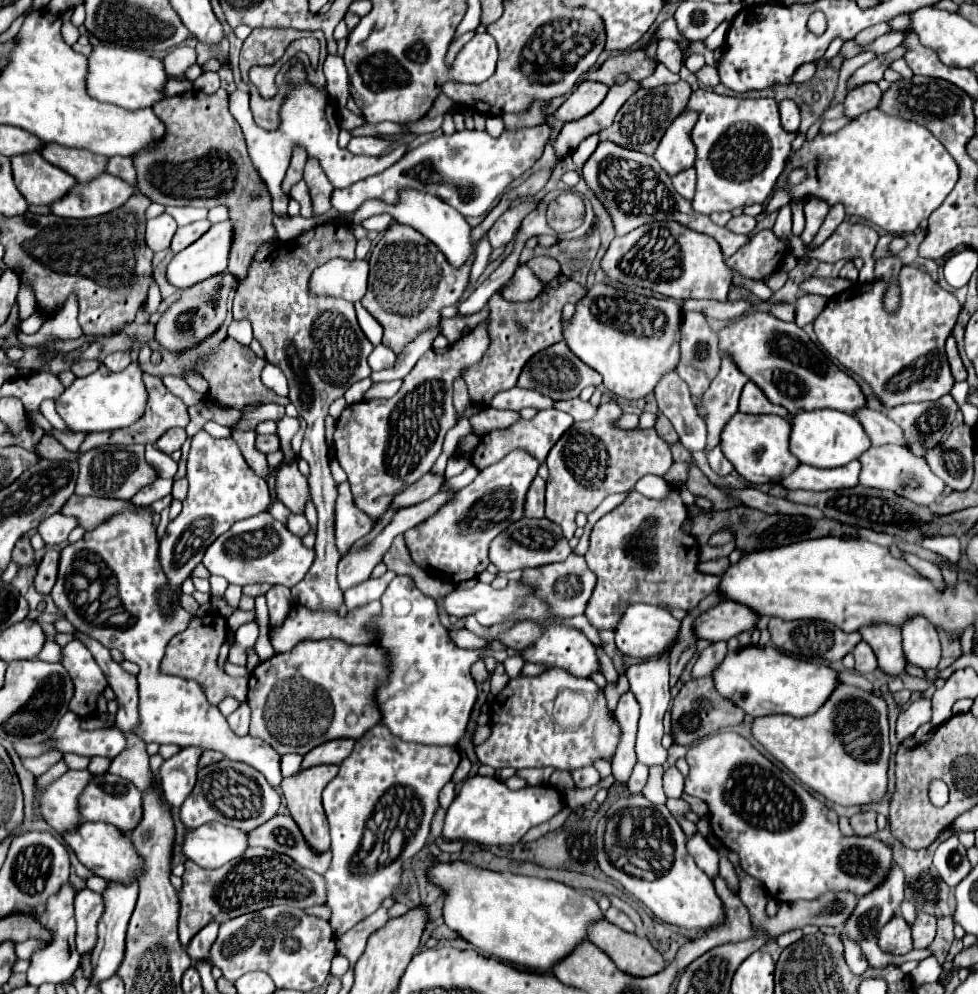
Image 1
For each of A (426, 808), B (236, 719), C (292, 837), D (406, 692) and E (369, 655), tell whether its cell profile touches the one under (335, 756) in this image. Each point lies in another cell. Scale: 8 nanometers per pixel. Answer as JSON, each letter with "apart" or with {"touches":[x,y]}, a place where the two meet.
{"A":{"touches":[350,753]},"B":"apart","C":"apart","D":"apart","E":{"touches":[331,740]}}

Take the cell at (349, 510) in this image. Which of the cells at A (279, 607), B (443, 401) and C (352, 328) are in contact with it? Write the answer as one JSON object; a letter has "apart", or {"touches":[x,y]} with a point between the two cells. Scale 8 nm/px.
{"A":"apart","B":{"touches":[356,505]},"C":{"touches":[333,522]}}

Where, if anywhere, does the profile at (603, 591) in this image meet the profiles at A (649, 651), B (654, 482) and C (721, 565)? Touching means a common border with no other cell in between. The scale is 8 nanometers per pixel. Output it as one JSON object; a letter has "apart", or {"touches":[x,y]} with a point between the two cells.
{"A":{"touches":[639,603]},"B":{"touches":[652,498]},"C":{"touches":[705,573]}}

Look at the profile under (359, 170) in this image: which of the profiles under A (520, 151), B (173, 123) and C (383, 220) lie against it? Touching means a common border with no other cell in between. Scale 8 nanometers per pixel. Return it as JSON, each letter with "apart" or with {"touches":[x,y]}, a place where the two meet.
{"A":{"touches":[372,174]},"B":{"touches":[243,135]},"C":"apart"}

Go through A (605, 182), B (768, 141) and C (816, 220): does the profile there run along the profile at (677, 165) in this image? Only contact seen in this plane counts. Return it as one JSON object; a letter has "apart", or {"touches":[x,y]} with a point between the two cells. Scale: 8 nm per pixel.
{"A":{"touches":[660,166]},"B":{"touches":[690,132]},"C":"apart"}

